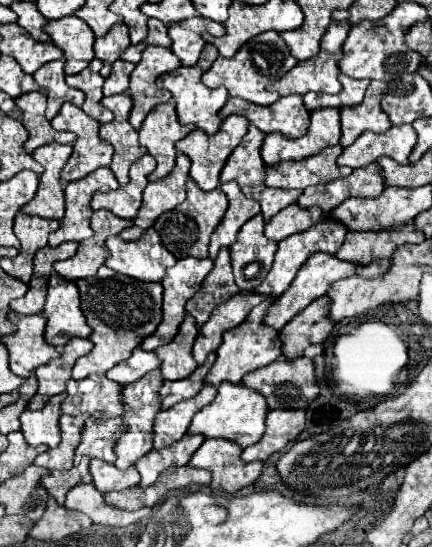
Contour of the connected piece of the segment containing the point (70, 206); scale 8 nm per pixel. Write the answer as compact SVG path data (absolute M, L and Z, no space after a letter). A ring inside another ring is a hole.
M101 167L93 171L89 177L83 177L81 181L67 183L65 187L65 217L61 219L61 227L49 235L49 245L57 247L67 241L85 241L93 237L93 231L89 227L89 219L93 215L93 209L89 205L95 191L101 187L119 187L113 171L109 167Z

